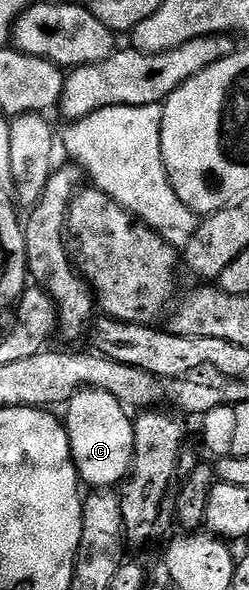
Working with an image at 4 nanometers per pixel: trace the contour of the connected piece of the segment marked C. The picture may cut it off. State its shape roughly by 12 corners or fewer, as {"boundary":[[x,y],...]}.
{"boundary":[[82,389],[66,412],[72,461],[93,490],[119,486],[134,421],[106,391]]}

